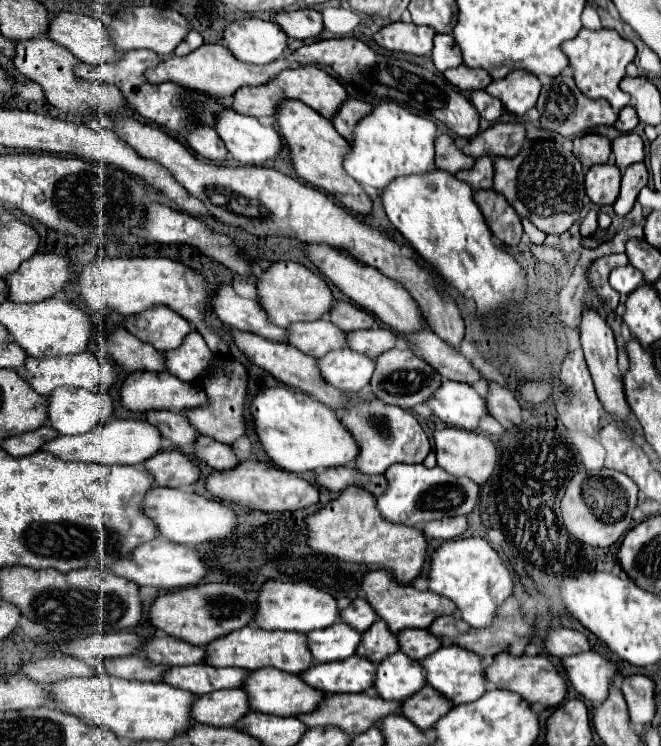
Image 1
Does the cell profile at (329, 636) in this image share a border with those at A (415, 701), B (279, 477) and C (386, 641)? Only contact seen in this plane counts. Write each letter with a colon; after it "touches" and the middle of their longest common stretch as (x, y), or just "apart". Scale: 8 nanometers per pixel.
A: apart
B: apart
C: touches (358, 644)

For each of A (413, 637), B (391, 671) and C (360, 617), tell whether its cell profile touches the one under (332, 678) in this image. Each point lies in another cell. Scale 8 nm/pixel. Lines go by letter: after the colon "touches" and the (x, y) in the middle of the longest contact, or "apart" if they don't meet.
A: apart
B: touches (374, 677)
C: apart

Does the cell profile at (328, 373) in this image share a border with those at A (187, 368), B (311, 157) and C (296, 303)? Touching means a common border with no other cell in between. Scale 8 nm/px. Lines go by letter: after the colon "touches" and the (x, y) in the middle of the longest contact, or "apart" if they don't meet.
A: apart
B: apart
C: apart

